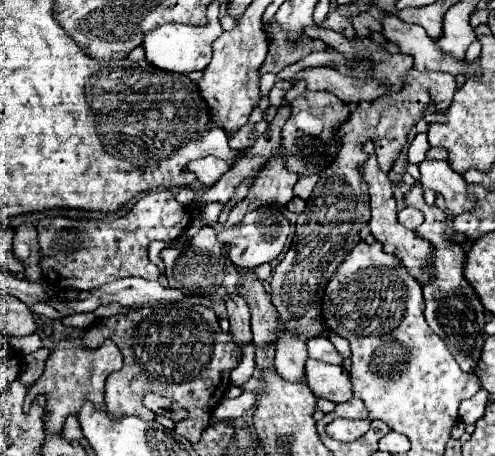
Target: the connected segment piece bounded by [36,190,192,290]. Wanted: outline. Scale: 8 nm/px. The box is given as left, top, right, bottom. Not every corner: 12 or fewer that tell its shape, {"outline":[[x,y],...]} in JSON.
{"outline":[[150,192],[116,220],[44,218],[50,284],[94,290],[162,274],[152,240],[192,216],[174,192]]}

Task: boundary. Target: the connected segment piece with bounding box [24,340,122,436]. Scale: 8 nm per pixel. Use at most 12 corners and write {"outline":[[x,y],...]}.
{"outline":[[62,340],[28,390],[46,396],[46,432],[62,434],[84,402],[104,408],[104,382],[122,368],[106,340],[96,350]]}

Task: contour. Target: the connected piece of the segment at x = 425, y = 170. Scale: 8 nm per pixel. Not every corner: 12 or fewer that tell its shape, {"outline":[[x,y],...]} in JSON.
{"outline":[[424,160],[420,184],[452,216],[474,210],[468,184],[448,162]]}

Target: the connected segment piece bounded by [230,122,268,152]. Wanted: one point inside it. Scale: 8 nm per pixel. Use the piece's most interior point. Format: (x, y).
(245, 139)

